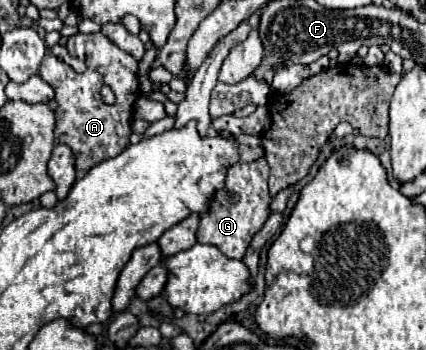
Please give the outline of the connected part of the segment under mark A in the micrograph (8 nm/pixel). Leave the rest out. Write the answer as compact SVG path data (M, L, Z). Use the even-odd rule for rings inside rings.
M101 32L71 36L69 52L85 60L87 70L83 74L77 74L69 64L47 52L39 66L39 76L53 86L55 100L59 104L55 110L55 140L59 144L67 144L73 150L77 176L83 176L91 166L105 158L117 156L129 144L133 104L139 98L141 90L137 78L137 60L111 44L111 40L107 40L107 36L103 36ZM103 84L107 84L115 92L115 106L107 106L101 102L99 90Z

